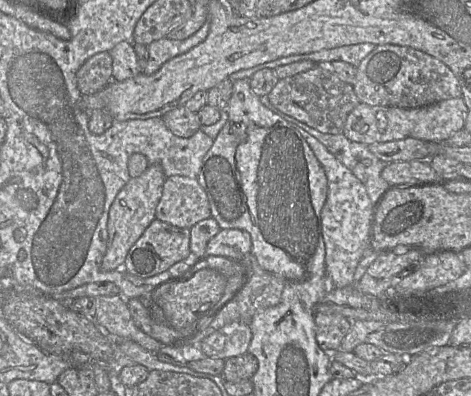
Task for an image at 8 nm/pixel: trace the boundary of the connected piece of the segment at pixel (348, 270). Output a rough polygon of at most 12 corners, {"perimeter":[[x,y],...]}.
{"perimeter":[[314,136],[323,166],[322,208],[330,289],[359,282],[382,252],[370,248],[364,184]]}

